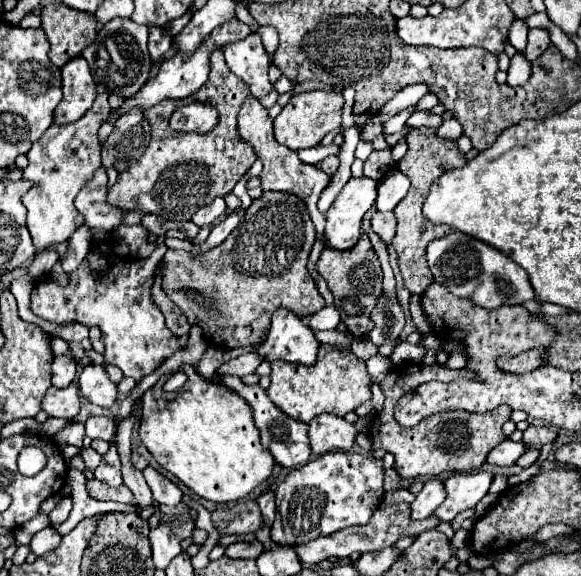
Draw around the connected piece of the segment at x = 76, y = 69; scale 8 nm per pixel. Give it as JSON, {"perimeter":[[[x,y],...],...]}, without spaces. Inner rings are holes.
{"perimeter":[[[84,57],[70,59],[62,67],[62,101],[54,111],[54,123],[66,125],[80,119],[96,99],[96,83]]]}

